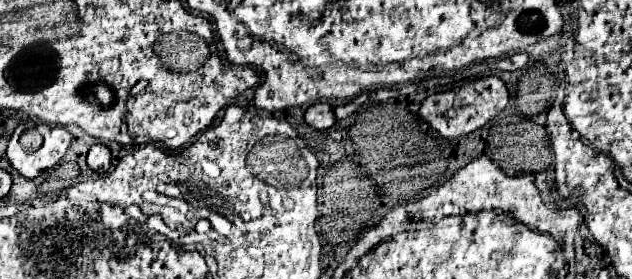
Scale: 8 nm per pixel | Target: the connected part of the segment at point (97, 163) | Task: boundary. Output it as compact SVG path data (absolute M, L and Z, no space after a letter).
M103 144L91 146L91 150L87 154L87 164L89 164L91 170L95 170L99 174L107 172L107 168L111 166L111 152L109 152L109 148L103 146Z

